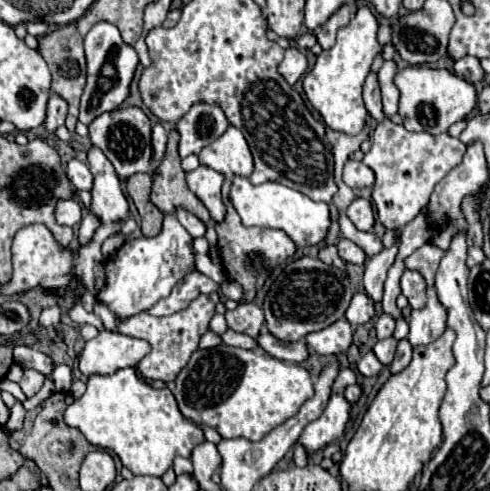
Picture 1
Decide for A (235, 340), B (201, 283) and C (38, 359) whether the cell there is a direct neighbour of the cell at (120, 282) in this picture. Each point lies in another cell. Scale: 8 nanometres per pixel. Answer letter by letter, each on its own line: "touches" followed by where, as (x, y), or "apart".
A: apart
B: touches (171, 290)
C: apart

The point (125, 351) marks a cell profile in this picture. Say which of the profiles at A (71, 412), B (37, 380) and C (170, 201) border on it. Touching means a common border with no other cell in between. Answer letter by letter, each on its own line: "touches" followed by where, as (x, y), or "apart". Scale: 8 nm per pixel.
A: touches (113, 372)
B: apart
C: apart

